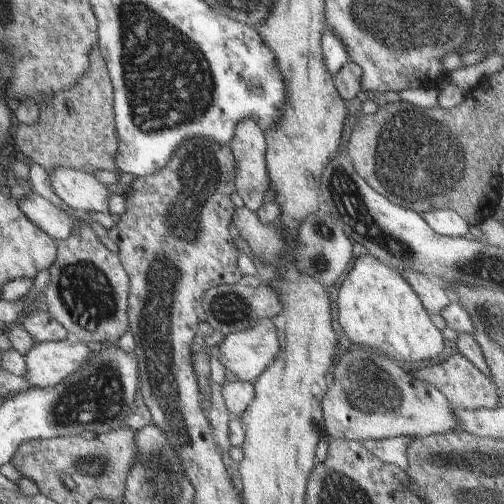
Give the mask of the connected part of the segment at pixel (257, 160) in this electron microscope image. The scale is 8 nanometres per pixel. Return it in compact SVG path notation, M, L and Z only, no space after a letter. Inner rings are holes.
M245 120L237 125L235 136L228 144L233 152L237 172L235 190L243 205L253 212L259 209L267 190L268 168L265 163L267 144L255 120Z

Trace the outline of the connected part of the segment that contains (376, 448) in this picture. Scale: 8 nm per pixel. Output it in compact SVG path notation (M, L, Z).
M390 437L384 440L355 440L365 450L369 450L376 458L381 459L385 464L394 465L401 468L403 471L408 469L405 450L407 450L407 442L411 437Z

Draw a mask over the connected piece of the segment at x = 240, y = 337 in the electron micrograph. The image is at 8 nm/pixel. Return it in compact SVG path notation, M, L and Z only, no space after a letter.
M261 318L255 326L238 332L227 334L219 345L218 360L238 380L253 383L277 358L279 352L279 336L277 328L269 318Z

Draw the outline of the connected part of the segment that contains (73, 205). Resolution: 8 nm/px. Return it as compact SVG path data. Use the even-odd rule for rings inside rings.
M67 168L51 170L49 174L51 191L66 207L79 212L107 213L107 198L111 192L105 184L101 184L89 174Z

